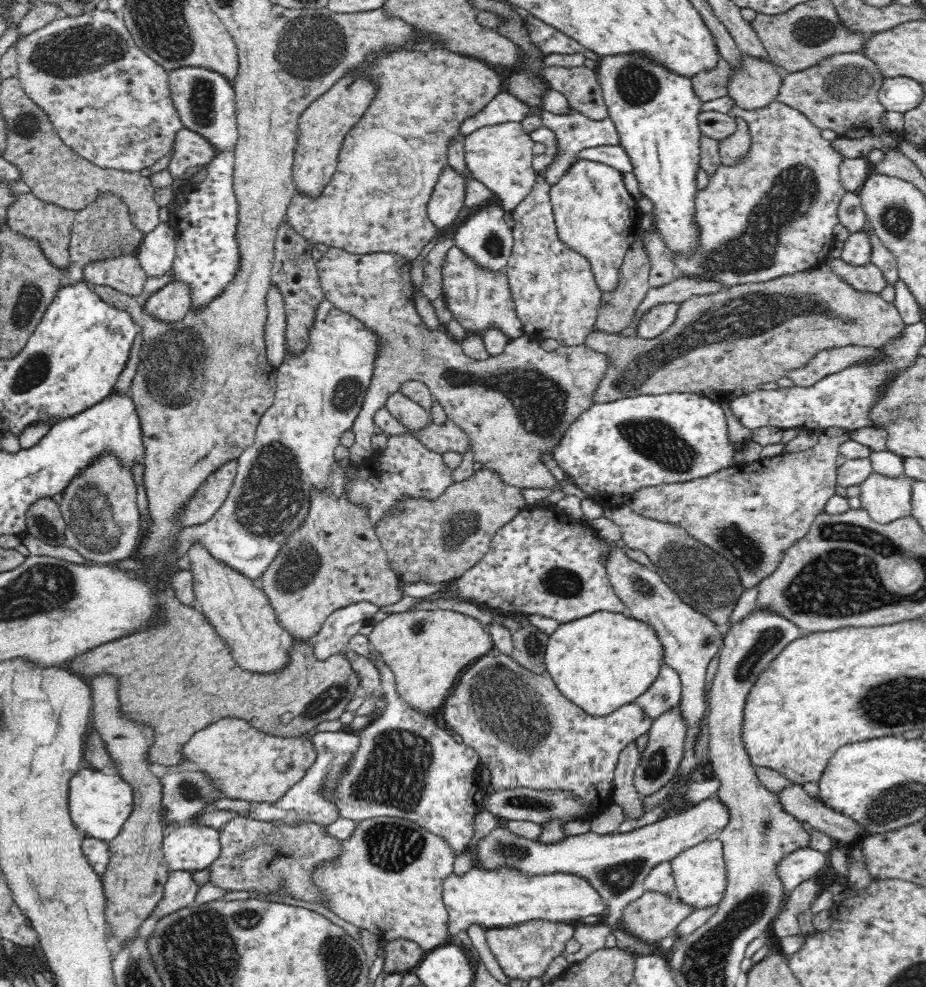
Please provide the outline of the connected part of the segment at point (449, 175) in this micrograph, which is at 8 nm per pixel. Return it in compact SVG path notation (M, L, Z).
M449 166L440 174L428 202L427 213L438 228L446 229L463 208L464 183L462 177Z

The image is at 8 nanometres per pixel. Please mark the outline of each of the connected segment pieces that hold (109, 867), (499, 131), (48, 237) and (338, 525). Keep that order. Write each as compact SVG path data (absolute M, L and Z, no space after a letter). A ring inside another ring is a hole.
M96 678L92 682L94 720L96 728L106 740L106 749L114 756L116 772L134 787L134 810L122 826L120 834L108 841L110 858L101 874L103 893L106 897L105 920L112 946L117 951L126 949L139 936L139 930L159 906L164 886L168 880L169 866L163 855L163 838L169 831L161 813L162 787L158 777L148 771L144 760L148 746L152 744L152 730L136 726L118 714L116 682L112 678Z
M504 122L496 126L484 126L464 136L465 160L473 175L494 193L504 210L518 206L534 188L537 172L531 165L533 141L521 124Z
M32 192L17 194L15 199L7 206L7 222L14 231L28 237L38 239L42 245L42 252L56 266L70 265L69 244L71 232L77 211L62 208L61 206L40 200Z
M312 486L310 506L301 525L294 529L282 543L276 558L270 562L257 584L269 598L275 615L286 632L296 641L311 641L321 629L323 622L338 609L359 602L376 606L392 606L404 598L399 576L390 569L387 552L376 534L374 523L368 515L368 505L354 503L349 492L336 496L332 490Z

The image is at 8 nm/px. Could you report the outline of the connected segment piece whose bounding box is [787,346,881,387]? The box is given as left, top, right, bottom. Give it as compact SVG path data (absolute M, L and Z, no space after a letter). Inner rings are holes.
M857 346L822 350L806 366L802 366L798 370L790 370L787 377L791 378L798 386L809 387L829 374L840 372L848 365L879 357L880 353L881 349L858 348Z

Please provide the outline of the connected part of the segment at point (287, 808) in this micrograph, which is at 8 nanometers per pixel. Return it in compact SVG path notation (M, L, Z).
M323 732L309 735L315 753L315 761L308 767L305 775L282 798L276 802L252 802L252 812L248 816L262 822L277 822L284 826L300 826L313 822L320 826L328 826L336 822L340 816L338 809L338 786L346 772L352 766L356 752L360 750L360 734L338 732Z

